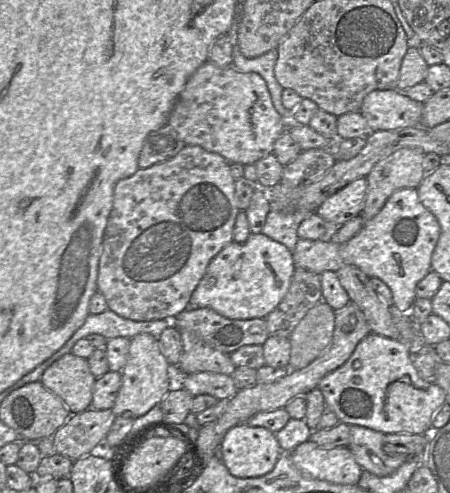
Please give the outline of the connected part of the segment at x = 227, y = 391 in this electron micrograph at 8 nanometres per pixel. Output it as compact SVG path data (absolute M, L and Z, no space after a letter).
M196 372L182 377L175 377L175 383L181 383L183 388L188 390L193 396L208 394L220 399L231 399L238 391L231 375L216 372Z

